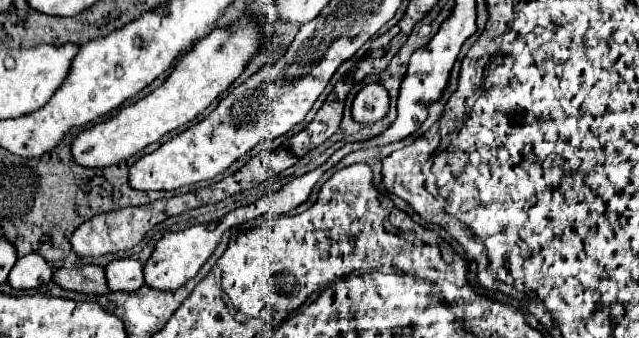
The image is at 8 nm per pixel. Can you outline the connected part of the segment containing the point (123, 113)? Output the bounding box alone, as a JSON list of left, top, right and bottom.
[72,17,260,167]

